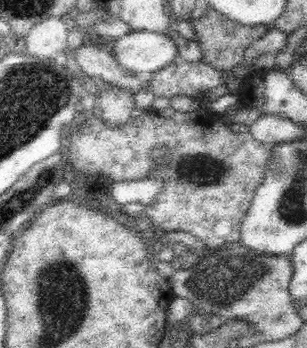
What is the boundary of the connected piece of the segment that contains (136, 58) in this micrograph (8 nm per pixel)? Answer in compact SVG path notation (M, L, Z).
M130 30L109 50L116 55L124 71L134 75L156 73L178 61L178 46L170 35L157 30Z

